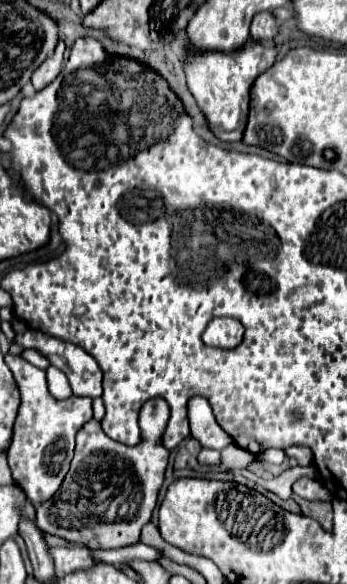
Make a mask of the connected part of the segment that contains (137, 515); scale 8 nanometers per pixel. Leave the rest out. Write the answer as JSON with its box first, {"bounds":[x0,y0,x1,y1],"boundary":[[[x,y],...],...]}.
{"bounds":[36,398,170,550],"boundary":[[[154,398],[144,404],[139,413],[139,427],[144,442],[140,446],[124,446],[112,438],[108,438],[98,420],[90,420],[76,434],[76,450],[72,458],[72,468],[68,470],[60,490],[36,508],[36,524],[42,532],[64,538],[66,542],[84,544],[90,550],[102,548],[124,548],[140,542],[140,530],[146,522],[150,522],[152,510],[158,500],[158,492],[164,482],[164,472],[168,464],[168,450],[160,446],[160,434],[164,434],[170,418],[170,408],[164,398]]]}

